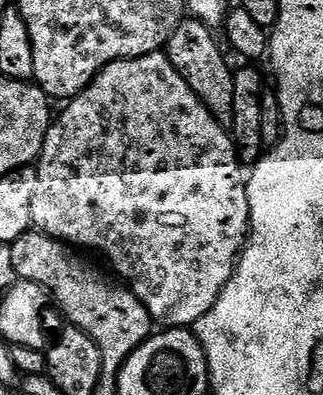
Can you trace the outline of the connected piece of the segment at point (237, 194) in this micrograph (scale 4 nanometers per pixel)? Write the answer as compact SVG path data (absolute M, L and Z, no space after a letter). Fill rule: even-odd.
M166 53L150 54L140 58L122 58L120 62L109 64L87 85L82 92L66 103L63 111L58 111L52 121L49 132L45 136L43 150L39 154L37 169L37 188L33 192L31 205L31 225L41 234L70 244L80 251L96 250L111 261L111 266L124 278L126 289L141 300L141 304L151 313L156 323L164 322L167 328L194 327L205 312L217 304L225 284L235 274L235 267L251 229L251 209L247 195L247 178L239 155L235 153L235 140L231 137L228 127L222 126L205 108L205 104L181 80L177 68L168 60Z

